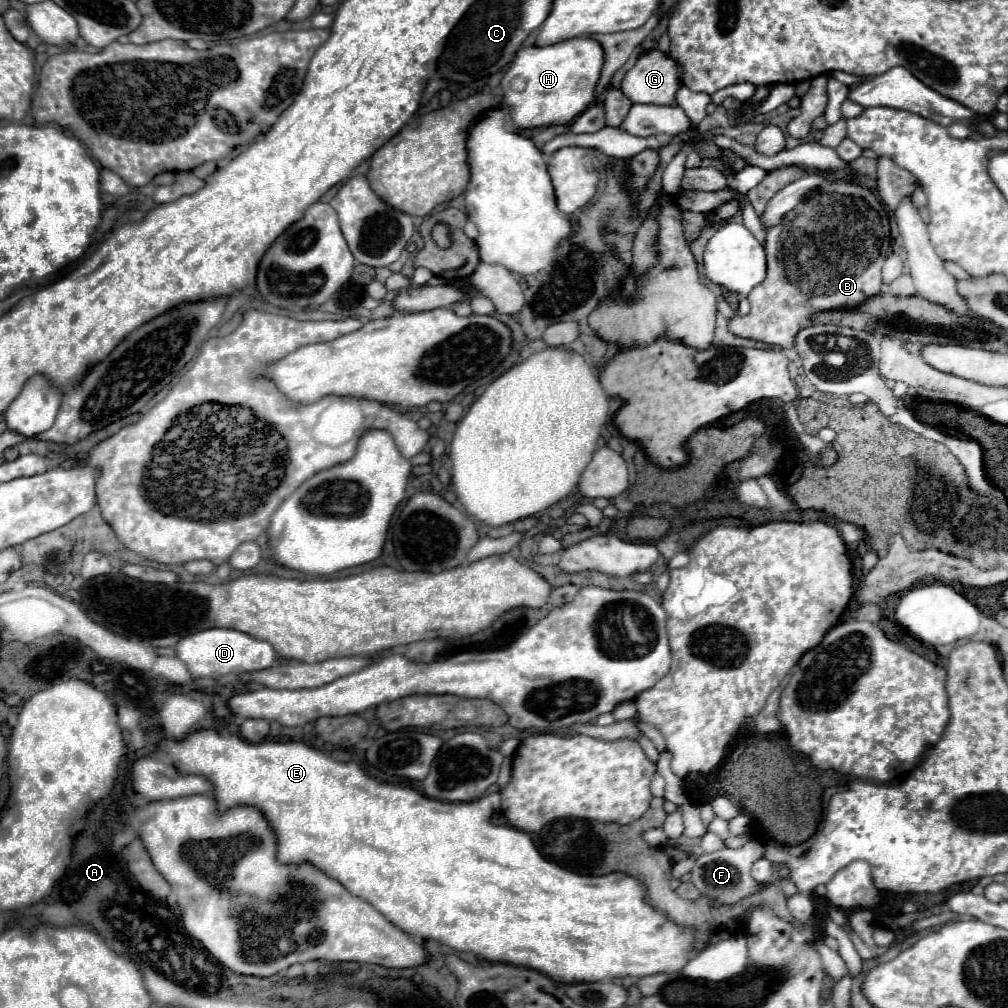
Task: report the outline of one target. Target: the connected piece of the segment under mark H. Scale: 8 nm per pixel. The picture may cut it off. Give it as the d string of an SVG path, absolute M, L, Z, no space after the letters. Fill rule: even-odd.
M572 38L552 44L548 48L520 48L508 66L508 74L502 78L504 106L508 108L516 128L540 128L556 124L572 124L590 102L594 102L594 88L604 64L602 46L592 38ZM514 80L522 80L522 90L512 86Z

